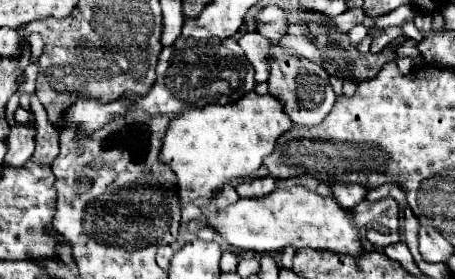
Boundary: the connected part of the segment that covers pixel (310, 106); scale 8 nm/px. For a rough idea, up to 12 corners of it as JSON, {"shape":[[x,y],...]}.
{"shape":[[271,45],[269,93],[295,125],[319,125],[337,99],[327,71]]}

